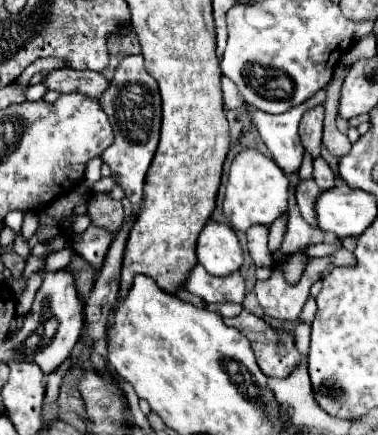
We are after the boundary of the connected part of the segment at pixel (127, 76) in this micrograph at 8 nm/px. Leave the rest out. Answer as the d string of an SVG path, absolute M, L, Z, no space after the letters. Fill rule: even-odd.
M127 56L117 66L113 80L109 82L107 90L99 98L109 122L113 126L115 142L109 146L107 152L101 154L103 162L111 168L111 176L117 178L117 184L123 188L125 198L131 200L133 208L141 204L143 198L143 182L149 170L149 164L155 156L155 148L159 142L159 128L161 128L161 96L153 76L143 68L143 56Z

